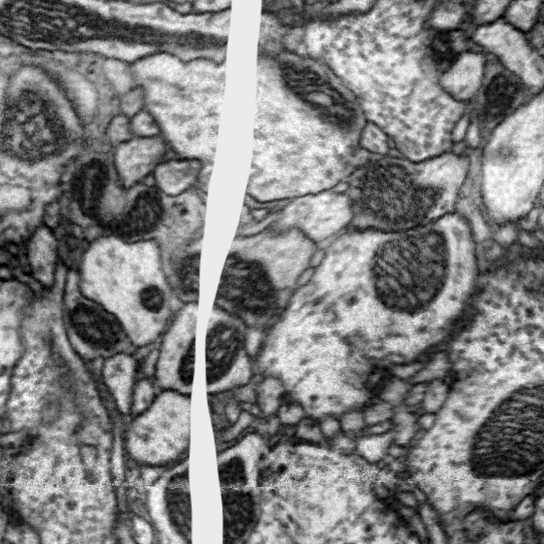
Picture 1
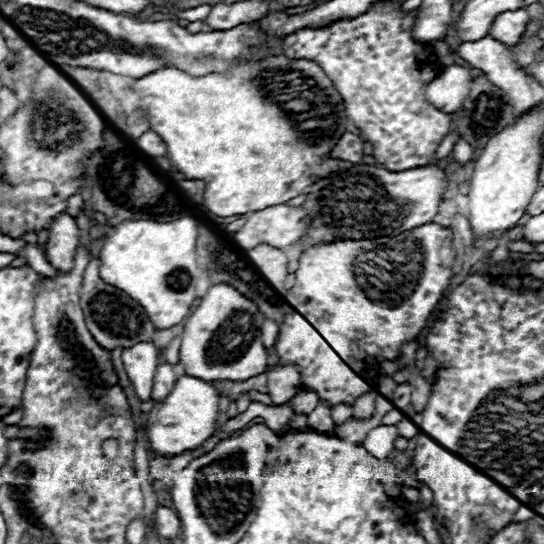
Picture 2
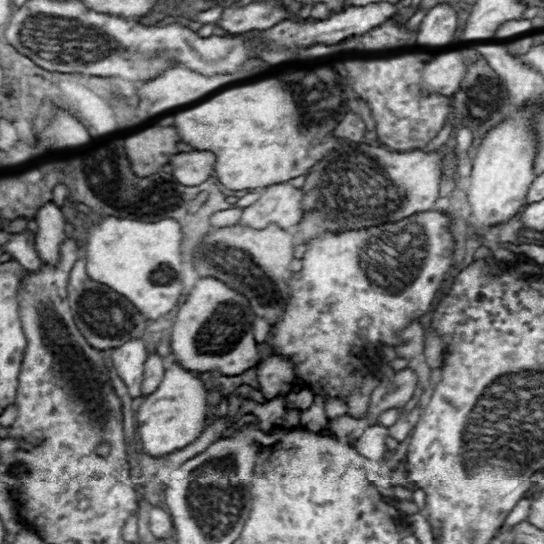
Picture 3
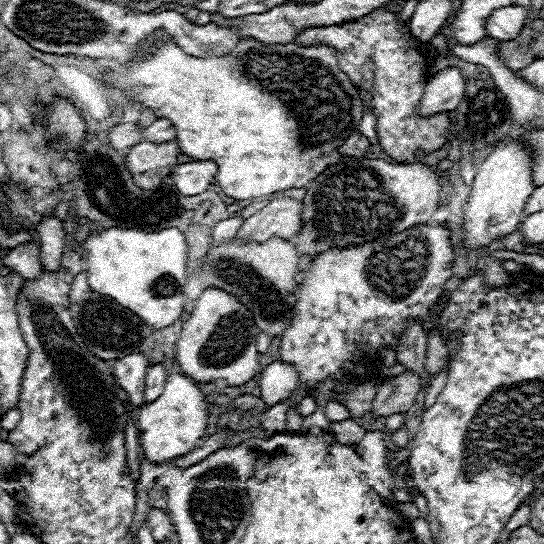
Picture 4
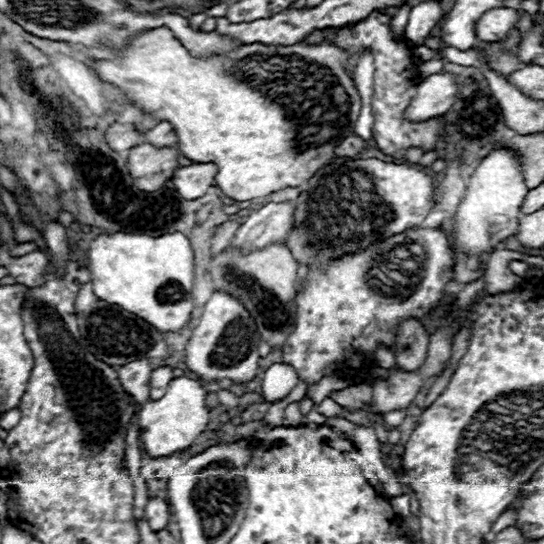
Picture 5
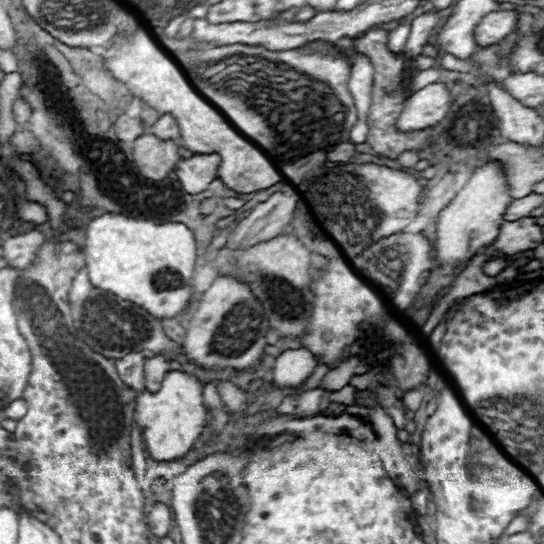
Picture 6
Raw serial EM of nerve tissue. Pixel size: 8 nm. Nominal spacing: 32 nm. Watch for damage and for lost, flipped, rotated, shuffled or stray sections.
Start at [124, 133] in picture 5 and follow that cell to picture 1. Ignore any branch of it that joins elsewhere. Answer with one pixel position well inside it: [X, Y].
[118, 130]

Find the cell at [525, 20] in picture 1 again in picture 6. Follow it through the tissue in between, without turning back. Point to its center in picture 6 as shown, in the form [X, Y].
[495, 28]

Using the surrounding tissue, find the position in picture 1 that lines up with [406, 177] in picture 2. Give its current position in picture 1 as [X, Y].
[426, 167]

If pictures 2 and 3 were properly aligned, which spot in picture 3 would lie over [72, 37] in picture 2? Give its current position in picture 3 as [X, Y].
[85, 45]

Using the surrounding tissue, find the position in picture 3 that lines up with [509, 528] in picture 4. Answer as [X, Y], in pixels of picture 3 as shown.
[508, 524]

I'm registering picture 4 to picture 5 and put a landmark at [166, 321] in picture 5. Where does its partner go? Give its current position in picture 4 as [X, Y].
[158, 313]

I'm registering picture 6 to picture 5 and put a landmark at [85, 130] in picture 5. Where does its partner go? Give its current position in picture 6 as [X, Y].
[98, 123]

